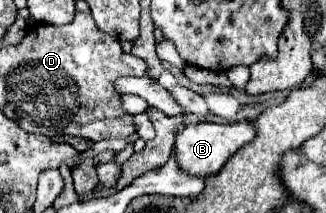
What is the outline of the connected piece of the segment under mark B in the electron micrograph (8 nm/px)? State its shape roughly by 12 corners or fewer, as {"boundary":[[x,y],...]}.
{"boundary":[[250,120],[184,126],[178,166],[196,176],[220,172],[252,142]]}

